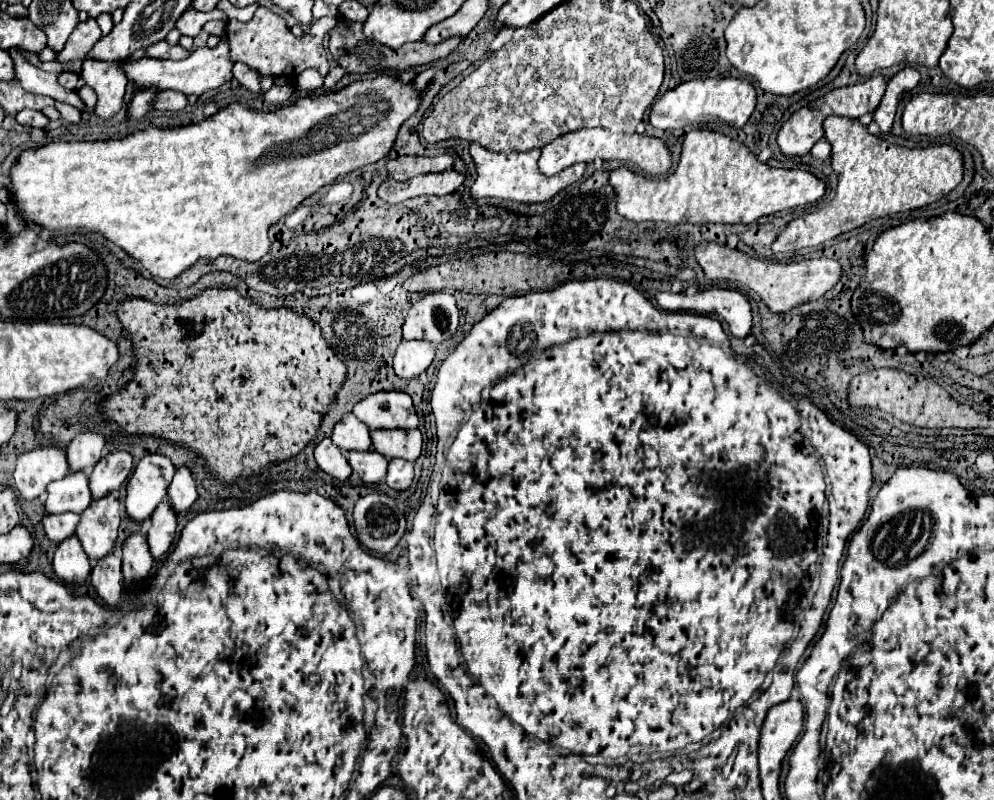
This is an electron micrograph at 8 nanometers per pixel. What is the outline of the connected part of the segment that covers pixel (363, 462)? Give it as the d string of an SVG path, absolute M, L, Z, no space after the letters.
M352 450L348 454L348 462L352 466L352 470L366 482L366 484L380 484L386 476L386 466L388 460L378 454L376 450L368 450L368 452L358 452Z

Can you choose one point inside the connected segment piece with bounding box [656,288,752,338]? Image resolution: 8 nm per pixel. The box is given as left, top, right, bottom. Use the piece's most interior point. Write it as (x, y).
(730, 306)

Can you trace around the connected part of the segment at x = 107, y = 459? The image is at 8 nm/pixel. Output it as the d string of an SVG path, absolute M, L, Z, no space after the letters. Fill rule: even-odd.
M110 452L106 454L90 474L92 498L98 500L108 492L114 492L122 486L132 470L132 456L128 452Z

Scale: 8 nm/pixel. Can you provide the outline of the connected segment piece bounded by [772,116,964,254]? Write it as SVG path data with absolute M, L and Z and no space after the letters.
M828 116L824 120L824 130L826 140L832 144L832 168L838 174L836 196L826 208L794 218L772 244L776 254L818 246L874 218L936 202L954 190L964 176L962 152L950 144L930 148L896 146L880 136L870 134L868 128L858 120L842 116Z

